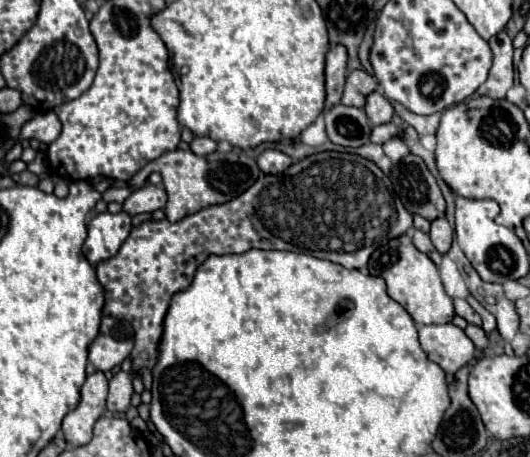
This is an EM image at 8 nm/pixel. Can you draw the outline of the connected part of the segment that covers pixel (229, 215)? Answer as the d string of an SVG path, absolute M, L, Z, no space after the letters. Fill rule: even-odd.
M323 151L293 163L281 175L259 177L243 195L231 199L223 205L205 207L177 223L147 221L135 227L127 241L121 245L119 253L97 265L97 279L105 289L105 311L113 317L127 319L135 329L135 349L131 353L131 365L135 377L141 369L153 369L157 363L157 349L163 335L163 319L167 315L171 297L179 291L189 289L197 267L211 253L245 253L249 249L281 249L293 253L313 255L317 259L327 259L339 263L347 269L365 269L371 253L379 243L403 235L413 227L413 215L405 211L403 203L391 189L391 181L385 173L369 159L353 153Z

